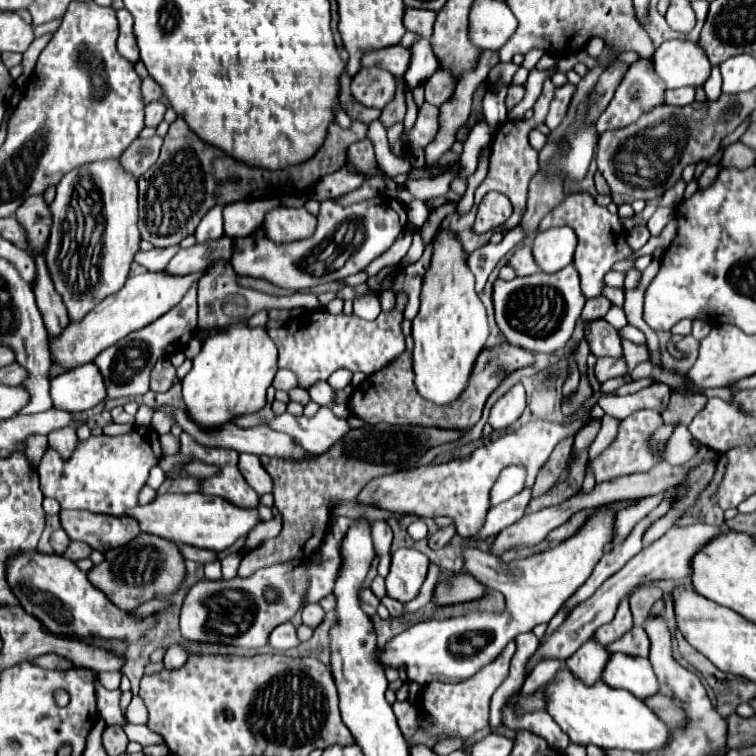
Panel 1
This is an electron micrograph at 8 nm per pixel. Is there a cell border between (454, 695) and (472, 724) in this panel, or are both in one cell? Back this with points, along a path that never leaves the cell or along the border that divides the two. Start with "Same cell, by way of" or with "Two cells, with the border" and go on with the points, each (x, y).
Same cell, by way of (470, 719)

